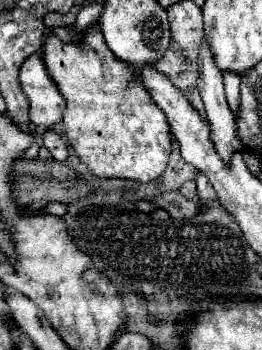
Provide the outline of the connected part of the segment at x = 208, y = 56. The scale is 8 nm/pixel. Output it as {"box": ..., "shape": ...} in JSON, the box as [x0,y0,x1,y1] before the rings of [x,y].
{"box":[198,41,244,165],"shape":[[[204,41],[200,51],[200,77],[198,77],[198,91],[206,107],[206,119],[210,123],[210,139],[214,143],[214,149],[218,157],[230,165],[234,153],[242,153],[244,145],[238,137],[236,119],[226,103],[224,95],[224,83],[222,73],[216,71],[216,65],[212,61],[212,51],[208,49],[208,43]]]}

